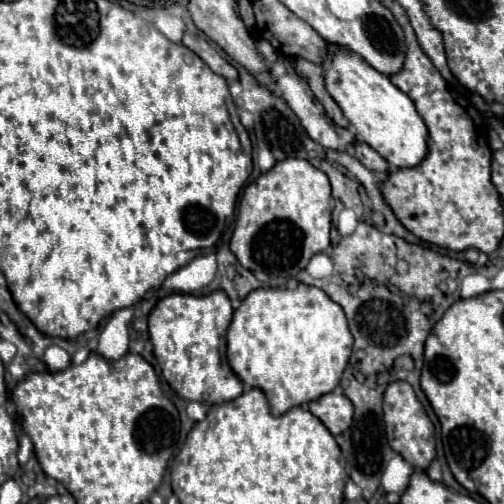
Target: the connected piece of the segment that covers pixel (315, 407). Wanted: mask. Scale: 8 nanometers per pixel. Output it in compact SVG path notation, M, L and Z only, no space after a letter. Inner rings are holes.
M327 393L309 403L309 411L333 433L343 433L353 419L353 403L341 393Z

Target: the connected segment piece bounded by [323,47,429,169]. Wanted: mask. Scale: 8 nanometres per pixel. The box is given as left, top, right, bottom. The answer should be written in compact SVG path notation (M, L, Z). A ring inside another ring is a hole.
M331 47L331 63L323 67L325 87L343 109L359 141L373 147L391 167L409 169L419 165L429 153L429 131L413 101L397 89L387 75L371 69L359 55Z

